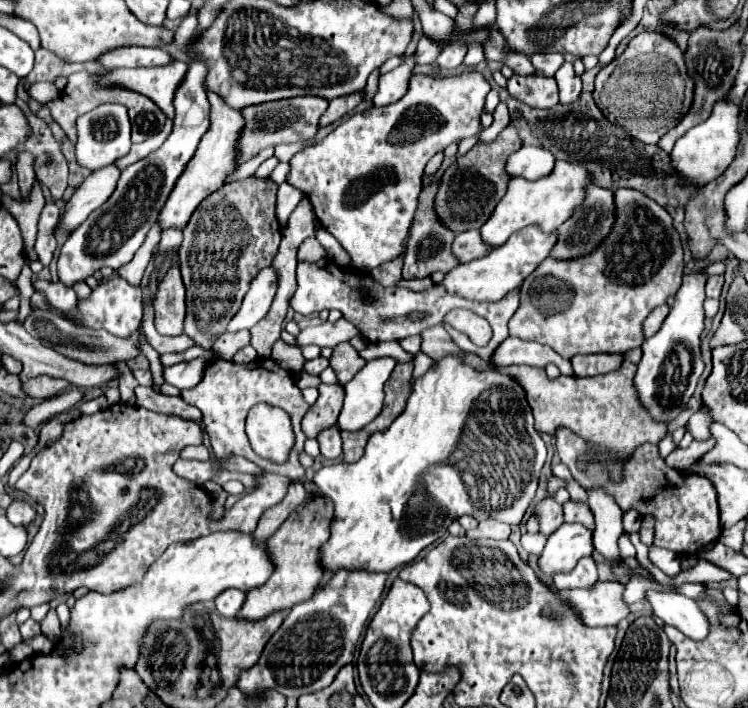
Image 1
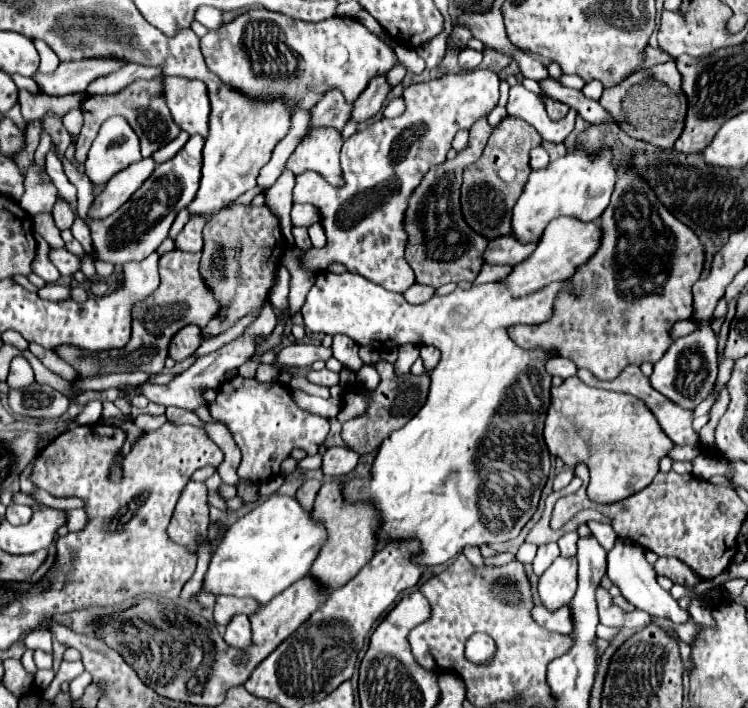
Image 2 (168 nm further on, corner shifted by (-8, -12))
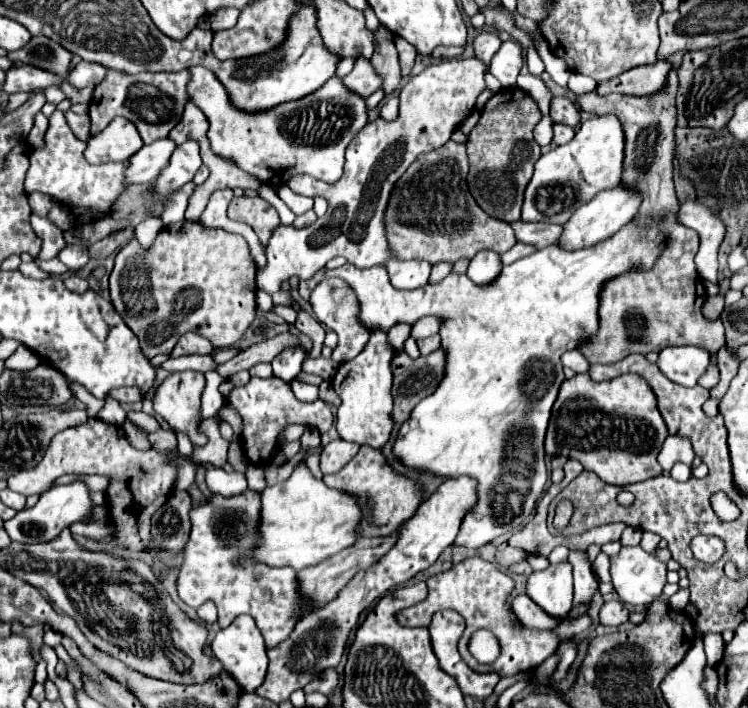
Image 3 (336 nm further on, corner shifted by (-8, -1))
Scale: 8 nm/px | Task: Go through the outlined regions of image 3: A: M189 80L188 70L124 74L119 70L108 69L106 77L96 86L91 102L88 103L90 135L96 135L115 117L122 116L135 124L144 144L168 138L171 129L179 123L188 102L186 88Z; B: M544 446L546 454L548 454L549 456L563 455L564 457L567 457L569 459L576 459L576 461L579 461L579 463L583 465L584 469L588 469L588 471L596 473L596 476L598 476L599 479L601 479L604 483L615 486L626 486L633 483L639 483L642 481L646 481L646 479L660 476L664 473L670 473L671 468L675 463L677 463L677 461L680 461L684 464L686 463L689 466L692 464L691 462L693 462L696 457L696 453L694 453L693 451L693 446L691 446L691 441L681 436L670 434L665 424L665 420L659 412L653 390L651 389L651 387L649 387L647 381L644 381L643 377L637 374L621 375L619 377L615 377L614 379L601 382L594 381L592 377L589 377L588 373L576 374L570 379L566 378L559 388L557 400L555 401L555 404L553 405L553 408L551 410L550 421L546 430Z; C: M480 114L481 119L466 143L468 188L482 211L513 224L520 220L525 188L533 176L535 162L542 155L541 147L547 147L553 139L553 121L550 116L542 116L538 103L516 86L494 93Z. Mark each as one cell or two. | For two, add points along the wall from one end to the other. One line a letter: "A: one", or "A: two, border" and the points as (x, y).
A: one
B: two, border (670, 434), (662, 442), (656, 457), (665, 472)
C: two, border (542, 116), (533, 130), (533, 138), (541, 146)

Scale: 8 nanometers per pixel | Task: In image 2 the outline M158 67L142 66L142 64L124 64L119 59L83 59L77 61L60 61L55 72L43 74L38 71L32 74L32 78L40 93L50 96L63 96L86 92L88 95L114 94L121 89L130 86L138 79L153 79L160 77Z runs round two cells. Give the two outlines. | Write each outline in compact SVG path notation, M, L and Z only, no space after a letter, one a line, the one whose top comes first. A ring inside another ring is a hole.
M83 59L77 61L60 61L55 72L43 74L38 71L32 78L40 93L50 96L63 96L86 92L88 84L99 77L107 76L124 67L119 59Z
M125 64L120 70L111 72L107 76L102 76L88 84L86 93L88 95L96 94L114 94L121 89L130 86L138 79L153 79L160 77L158 67L142 66L142 64Z

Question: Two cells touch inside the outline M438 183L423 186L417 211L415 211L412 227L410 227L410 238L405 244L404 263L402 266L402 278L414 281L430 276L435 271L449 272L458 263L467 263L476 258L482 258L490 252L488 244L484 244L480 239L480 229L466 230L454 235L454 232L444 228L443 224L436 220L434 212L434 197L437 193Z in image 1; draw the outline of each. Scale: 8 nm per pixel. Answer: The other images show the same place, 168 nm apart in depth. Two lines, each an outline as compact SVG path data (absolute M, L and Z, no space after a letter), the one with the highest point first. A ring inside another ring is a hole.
M438 183L423 186L421 195L419 196L419 203L417 211L415 211L412 227L410 227L410 238L405 244L404 263L402 266L402 278L414 281L415 279L422 279L425 276L430 276L435 271L449 272L454 266L458 265L457 259L452 255L452 240L454 239L454 232L444 228L443 224L436 220L434 212L434 197L437 193Z
M480 229L466 230L454 235L452 240L452 255L458 263L467 263L476 258L482 258L490 252L488 244L480 239Z

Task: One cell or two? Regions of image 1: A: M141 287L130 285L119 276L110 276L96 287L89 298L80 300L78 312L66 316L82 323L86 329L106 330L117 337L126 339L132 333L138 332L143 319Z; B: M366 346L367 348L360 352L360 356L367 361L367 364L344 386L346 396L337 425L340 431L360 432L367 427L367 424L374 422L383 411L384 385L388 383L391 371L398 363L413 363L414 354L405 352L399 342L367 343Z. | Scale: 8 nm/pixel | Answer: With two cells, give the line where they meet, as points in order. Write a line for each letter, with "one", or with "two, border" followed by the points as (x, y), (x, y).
A: one
B: two, border (367, 361), (387, 356), (397, 363)

